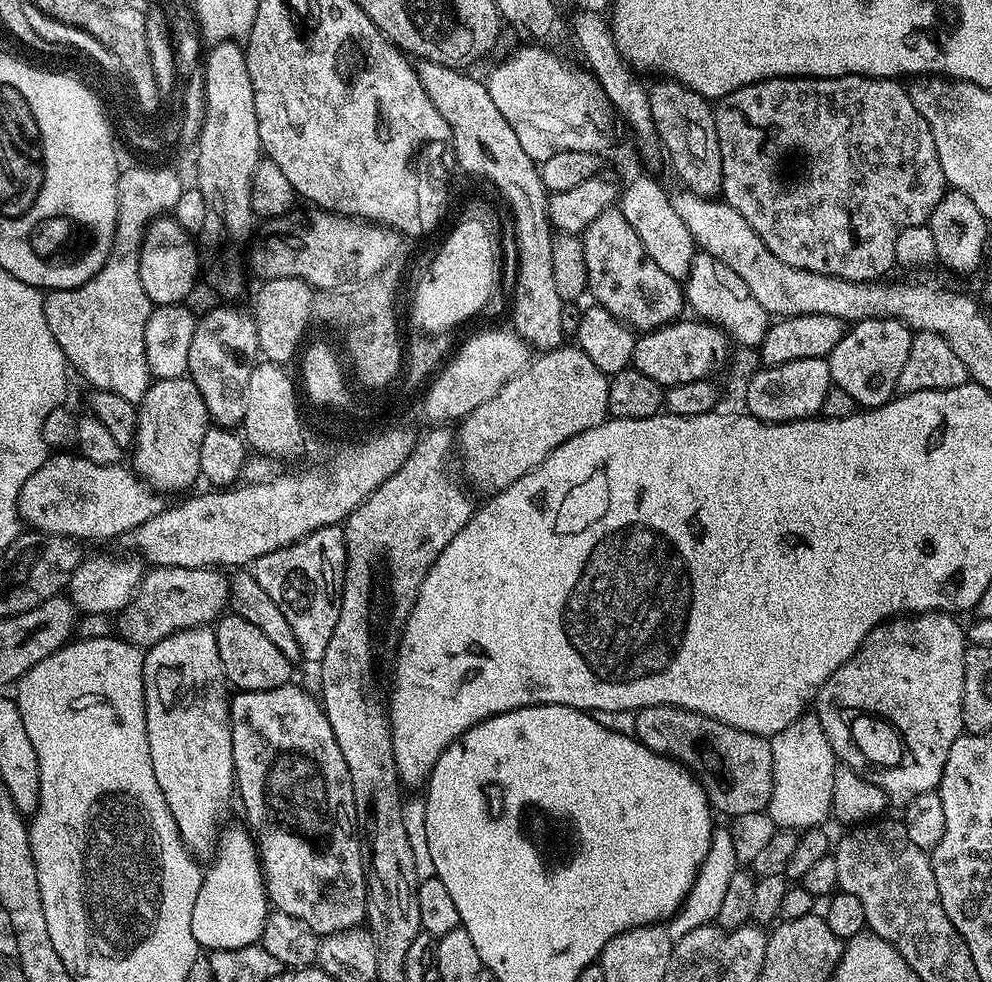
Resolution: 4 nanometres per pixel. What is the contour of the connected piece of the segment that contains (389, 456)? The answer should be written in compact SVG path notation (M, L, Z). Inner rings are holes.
M395 435L384 436L383 439L376 440L375 443L368 444L367 447L361 447L360 452L352 452L352 456L344 456L344 460L340 460L340 464L332 464L332 467L328 467L328 472L320 472L320 476L306 476L301 471L300 475L303 476L304 480L301 480L298 474L291 474L291 476L280 476L277 480L264 480L261 484L241 483L239 486L232 486L227 490L208 490L212 492L204 492L201 496L192 496L185 504L180 504L177 508L172 508L172 506L165 507L164 511L159 512L157 516L147 520L145 524L138 525L135 532L131 533L130 540L132 540L133 546L141 552L139 555L143 557L145 561L147 561L146 559L149 560L149 565L159 566L161 568L211 568L213 566L224 566L220 564L244 564L240 566L248 566L256 561L258 557L270 554L279 548L290 546L294 542L301 540L303 536L309 536L314 530L325 528L331 524L340 524L347 520L348 515L355 510L369 494L374 490L378 490L378 486L382 486L382 482L386 482L386 478L390 478L400 469L404 453L407 452L407 450L406 438Z

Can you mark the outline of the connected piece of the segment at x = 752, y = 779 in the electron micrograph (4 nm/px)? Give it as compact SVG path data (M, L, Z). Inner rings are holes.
M669 704L641 708L635 716L635 739L662 756L690 765L696 779L704 786L708 803L719 815L721 812L727 818L735 818L767 809L772 793L772 746L765 737L729 728L706 714ZM696 732L700 732L701 740L697 748L692 745Z

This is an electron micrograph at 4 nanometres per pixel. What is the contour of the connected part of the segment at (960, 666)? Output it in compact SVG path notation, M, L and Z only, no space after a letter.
M917 612L900 614L885 620L865 638L860 649L843 664L836 673L823 684L814 696L814 715L819 718L822 730L830 742L833 752L845 765L855 768L874 786L880 787L889 797L904 796L911 798L923 792L935 792L940 787L942 770L946 766L946 758L950 754L950 746L965 731L964 727L964 653L966 651L966 628L960 625L955 615L947 612Z

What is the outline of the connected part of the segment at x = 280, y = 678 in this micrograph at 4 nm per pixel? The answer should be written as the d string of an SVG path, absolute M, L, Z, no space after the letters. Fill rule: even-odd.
M224 614L215 621L214 631L218 642L218 658L222 658L224 676L233 689L242 692L265 692L281 688L283 684L287 684L293 679L293 661L288 660L286 654L282 654L282 650L278 650L278 646L274 646L274 642L270 642L270 638L266 638L266 634L262 634L262 630L258 630L258 626L254 626L254 622L246 622L246 618L235 614Z

